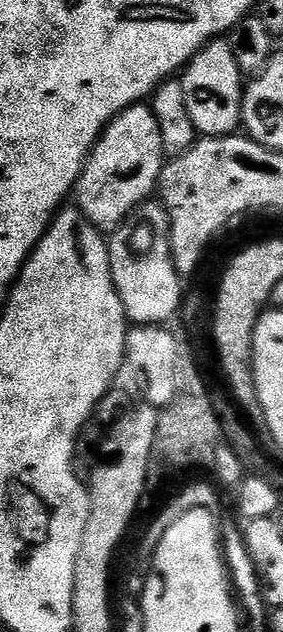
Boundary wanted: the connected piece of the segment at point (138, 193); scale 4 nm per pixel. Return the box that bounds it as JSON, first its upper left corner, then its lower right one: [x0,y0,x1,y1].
[73,105,165,231]

